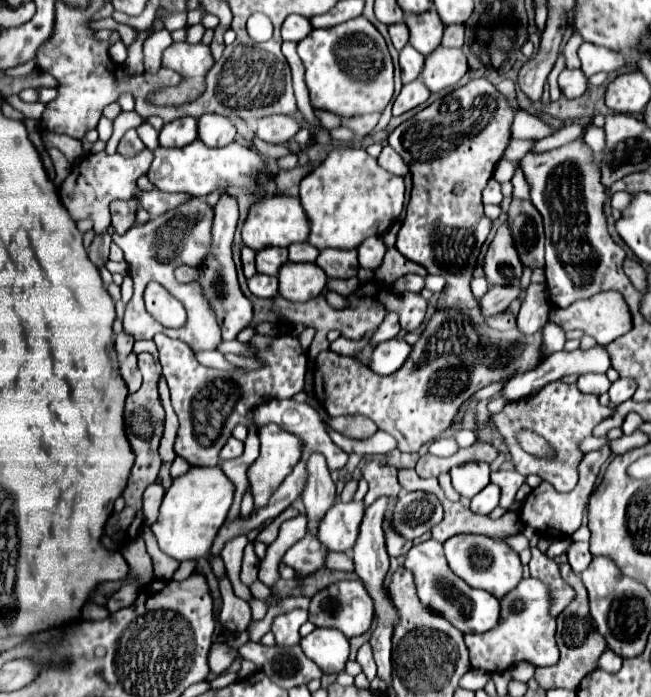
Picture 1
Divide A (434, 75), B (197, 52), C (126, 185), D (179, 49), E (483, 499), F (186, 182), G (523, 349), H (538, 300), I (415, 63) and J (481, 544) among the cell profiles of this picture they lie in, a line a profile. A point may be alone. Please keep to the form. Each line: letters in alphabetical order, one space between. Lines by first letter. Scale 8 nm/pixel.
A
B D
C
E
F
G
H
I
J

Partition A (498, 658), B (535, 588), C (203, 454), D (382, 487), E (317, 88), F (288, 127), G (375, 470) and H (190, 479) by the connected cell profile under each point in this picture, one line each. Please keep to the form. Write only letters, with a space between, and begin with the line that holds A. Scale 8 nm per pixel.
A B
C
D G
E
F
H

